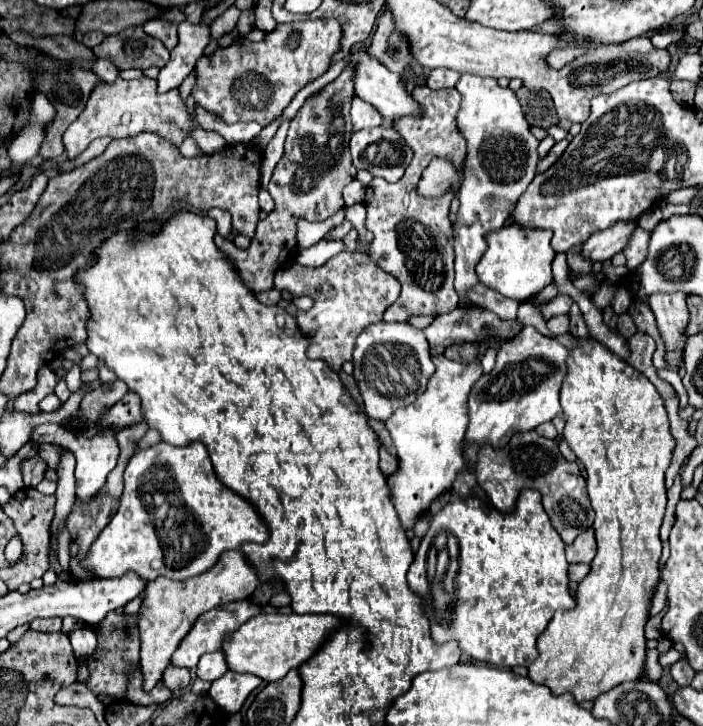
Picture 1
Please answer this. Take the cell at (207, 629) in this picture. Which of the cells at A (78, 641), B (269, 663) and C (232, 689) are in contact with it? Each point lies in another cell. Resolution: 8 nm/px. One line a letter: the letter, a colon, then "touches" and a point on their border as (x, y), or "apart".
A: apart
B: touches (238, 627)
C: apart

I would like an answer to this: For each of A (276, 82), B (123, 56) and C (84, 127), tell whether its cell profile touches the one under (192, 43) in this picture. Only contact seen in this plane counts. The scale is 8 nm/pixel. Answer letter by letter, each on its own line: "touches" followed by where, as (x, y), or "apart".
A: touches (196, 62)
B: touches (168, 60)
C: touches (160, 91)

